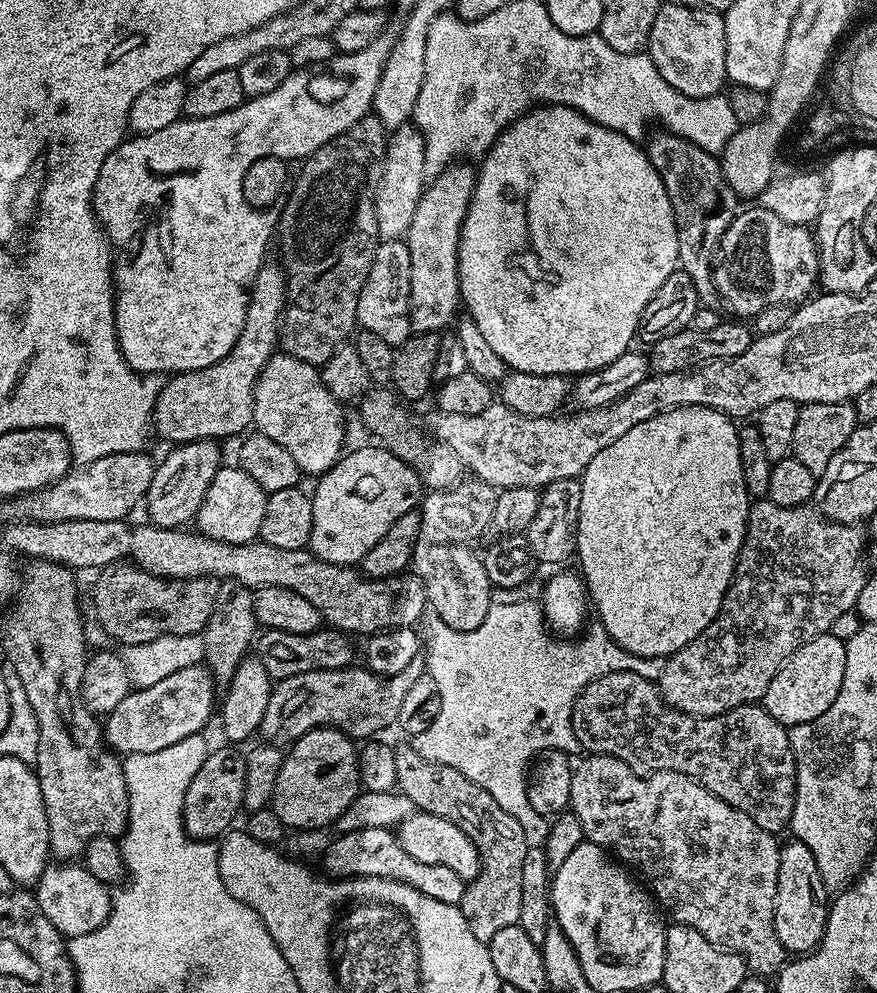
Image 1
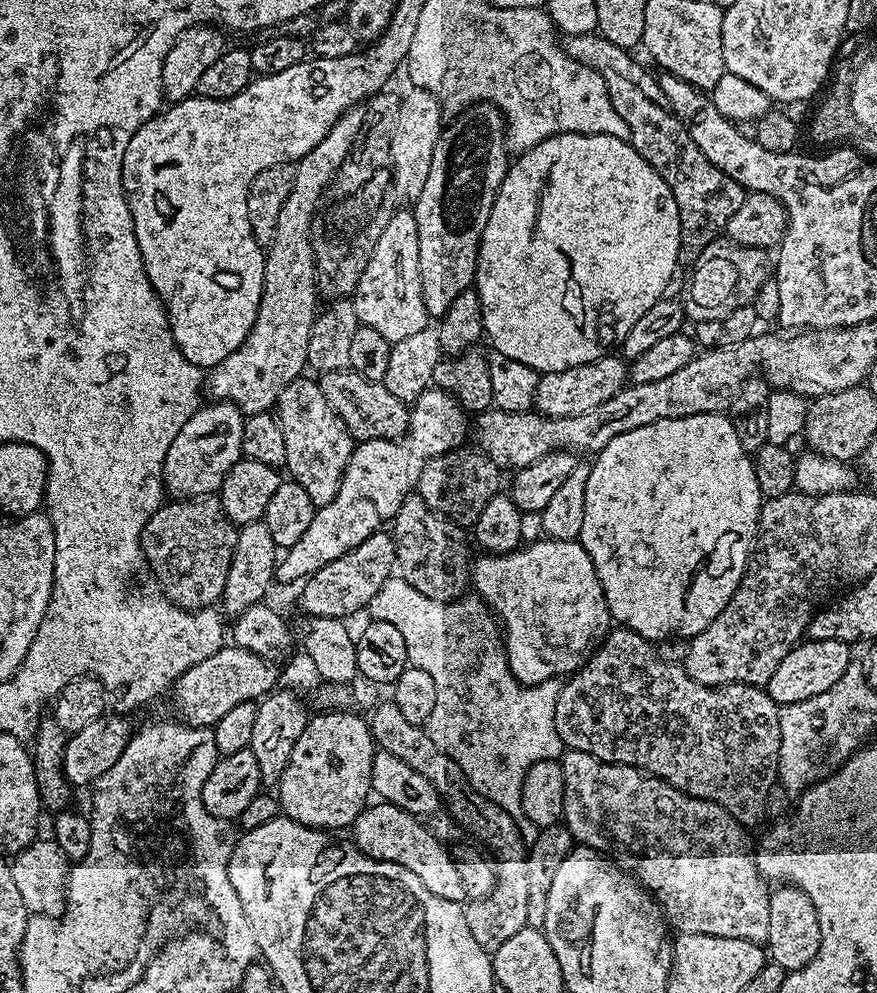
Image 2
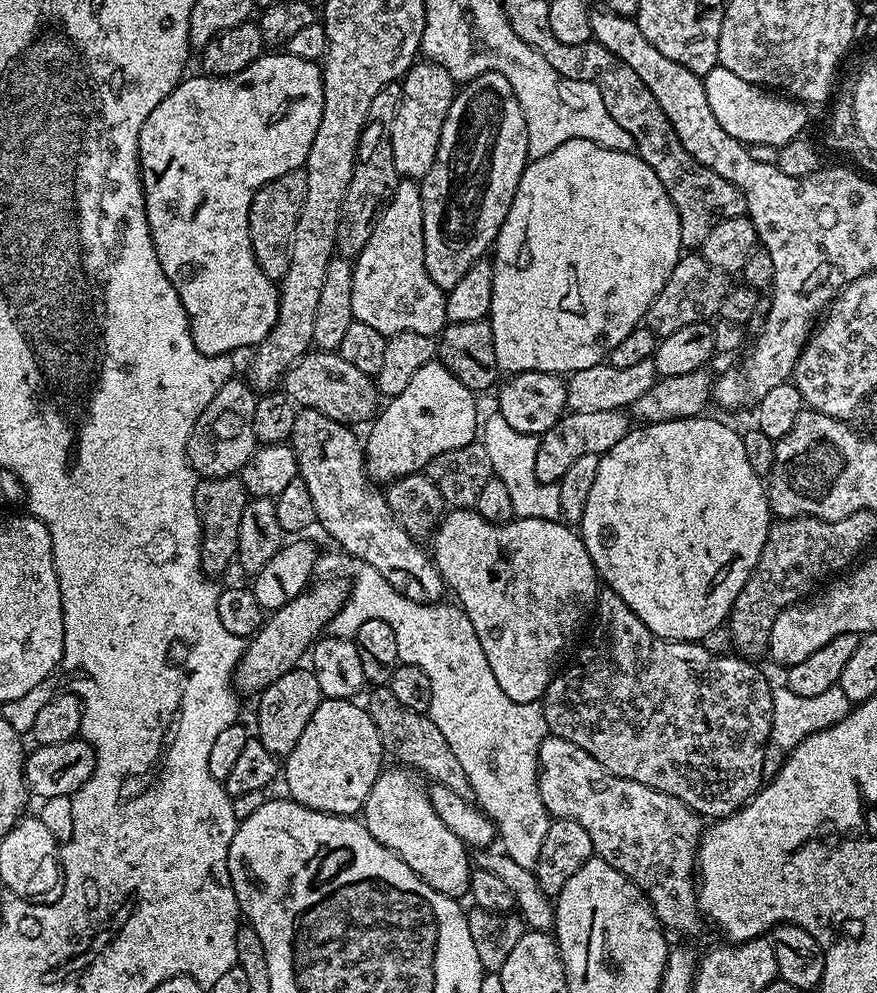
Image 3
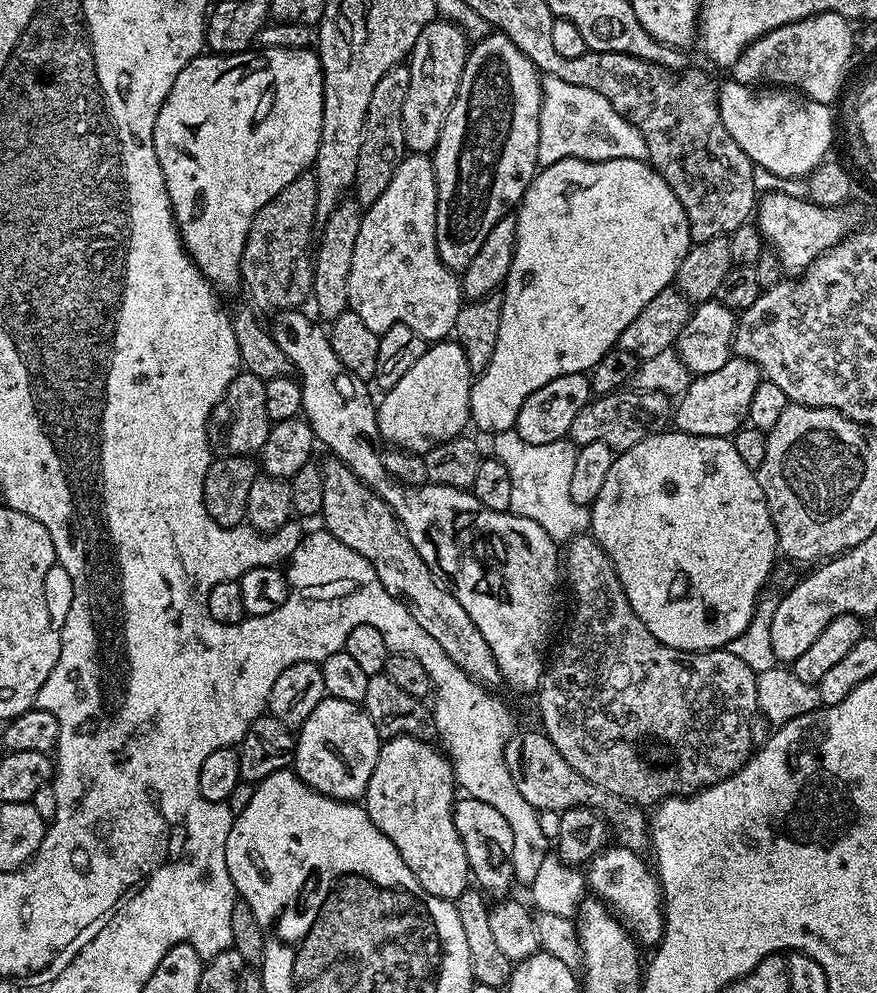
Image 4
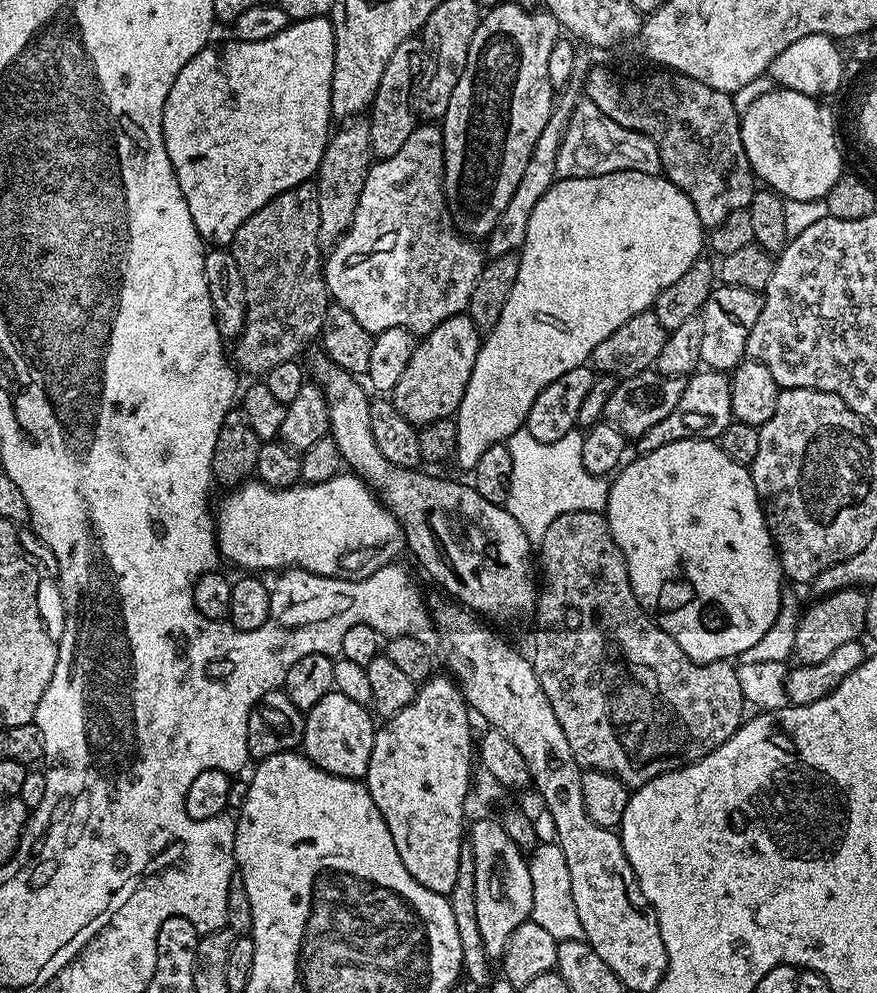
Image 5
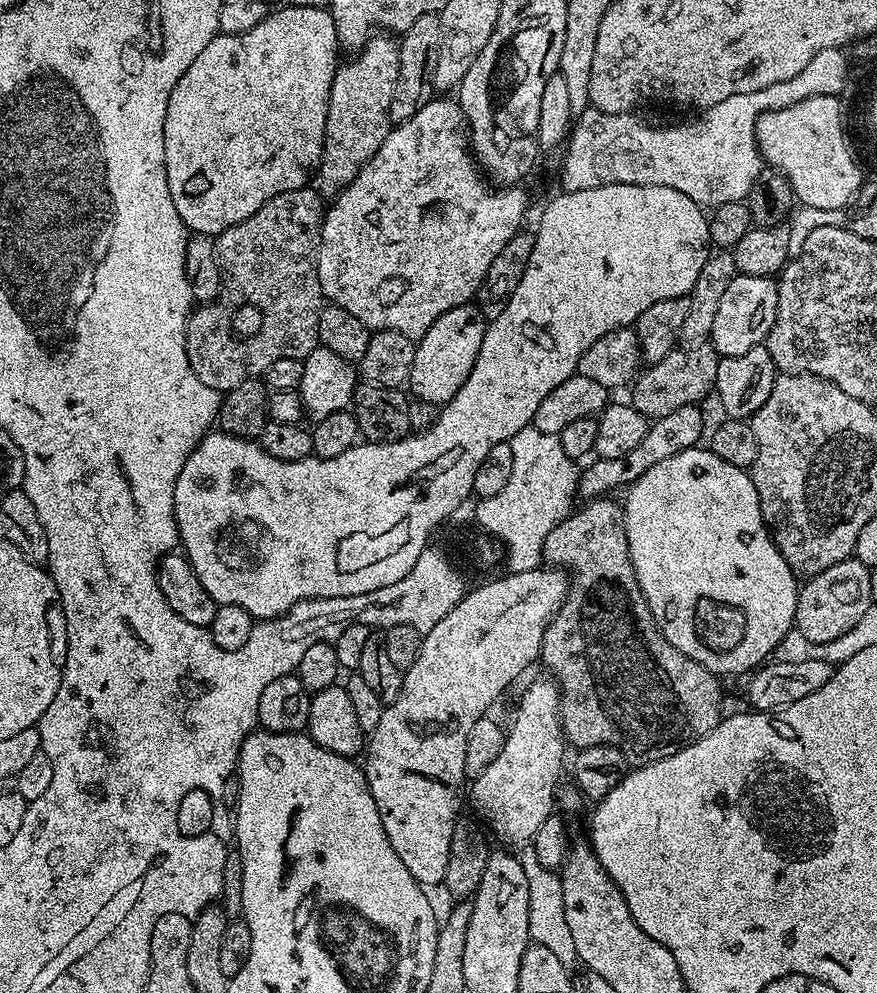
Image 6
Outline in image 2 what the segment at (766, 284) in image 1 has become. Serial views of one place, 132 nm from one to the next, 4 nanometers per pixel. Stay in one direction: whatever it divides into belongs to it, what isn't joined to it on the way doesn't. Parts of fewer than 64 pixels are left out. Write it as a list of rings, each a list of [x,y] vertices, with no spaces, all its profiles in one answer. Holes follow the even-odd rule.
[[[731,242],[707,244],[700,249],[691,265],[688,293],[682,296],[689,321],[718,320],[723,322],[735,308],[752,303],[758,290],[770,279],[770,256],[763,248],[747,248]]]

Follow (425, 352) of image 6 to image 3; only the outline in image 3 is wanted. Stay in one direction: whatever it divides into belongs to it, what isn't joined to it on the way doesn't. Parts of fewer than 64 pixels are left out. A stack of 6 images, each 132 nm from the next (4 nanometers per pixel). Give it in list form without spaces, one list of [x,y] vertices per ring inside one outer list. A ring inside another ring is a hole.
[[[439,359],[431,360],[402,390],[402,394],[391,397],[388,404],[379,409],[378,415],[371,421],[367,429],[368,440],[363,441],[362,447],[366,457],[366,467],[371,479],[376,482],[391,482],[399,476],[405,476],[411,472],[424,472],[428,465],[438,454],[446,454],[446,450],[458,450],[462,446],[473,443],[478,436],[478,416],[476,420],[477,397]]]

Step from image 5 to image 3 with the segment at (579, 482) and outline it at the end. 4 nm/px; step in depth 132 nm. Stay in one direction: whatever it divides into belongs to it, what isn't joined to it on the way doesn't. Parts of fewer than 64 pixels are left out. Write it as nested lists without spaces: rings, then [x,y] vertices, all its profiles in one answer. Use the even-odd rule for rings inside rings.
[[[496,410],[492,416],[483,417],[482,442],[486,446],[486,454],[490,454],[490,466],[495,479],[501,480],[506,485],[510,494],[510,502],[514,502],[516,516],[526,518],[542,518],[543,520],[560,520],[560,485],[544,484],[538,474],[534,474],[534,460],[538,458],[539,439],[535,436],[527,436],[502,418],[502,414]]]

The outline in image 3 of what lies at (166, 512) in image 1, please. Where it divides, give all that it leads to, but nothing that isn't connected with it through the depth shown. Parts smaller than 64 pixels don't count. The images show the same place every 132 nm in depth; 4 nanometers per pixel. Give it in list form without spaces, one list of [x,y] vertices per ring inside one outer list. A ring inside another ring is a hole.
[[[239,378],[227,380],[222,390],[214,394],[210,406],[202,410],[198,422],[194,422],[188,443],[188,460],[197,477],[235,476],[256,452],[258,445],[254,438],[254,406],[258,396],[245,381],[244,384]]]

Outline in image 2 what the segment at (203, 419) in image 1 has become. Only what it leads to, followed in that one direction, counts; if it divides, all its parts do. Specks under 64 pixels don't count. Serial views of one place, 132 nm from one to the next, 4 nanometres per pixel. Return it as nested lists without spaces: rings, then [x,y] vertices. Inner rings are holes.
[[[357,106],[348,109],[347,112],[330,126],[326,138],[310,150],[301,160],[295,161],[296,173],[294,174],[294,186],[290,198],[282,202],[282,211],[278,214],[278,226],[274,230],[272,243],[267,245],[264,257],[264,285],[262,286],[262,298],[258,306],[258,314],[254,318],[254,326],[250,326],[250,334],[222,362],[212,367],[206,376],[206,392],[213,401],[233,404],[244,413],[245,417],[253,416],[259,412],[267,412],[275,409],[276,400],[282,394],[290,382],[301,379],[308,362],[308,343],[310,342],[310,330],[314,326],[318,315],[316,308],[316,296],[318,297],[318,285],[316,283],[316,262],[312,259],[312,237],[310,235],[314,227],[314,217],[322,203],[324,191],[328,189],[336,172],[348,160],[353,148],[356,147],[366,127],[366,112],[363,107]]]

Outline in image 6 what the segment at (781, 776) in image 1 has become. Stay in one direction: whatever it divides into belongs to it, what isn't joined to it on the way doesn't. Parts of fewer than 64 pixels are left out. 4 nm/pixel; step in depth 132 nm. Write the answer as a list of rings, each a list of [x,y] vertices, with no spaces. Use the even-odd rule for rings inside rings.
[[[592,498],[587,501],[585,508],[577,507],[568,513],[563,520],[560,520],[550,534],[546,534],[544,543],[543,559],[549,565],[555,566],[561,570],[566,570],[570,577],[568,582],[568,593],[564,595],[564,601],[561,602],[559,610],[552,615],[546,626],[546,634],[542,638],[540,647],[539,663],[548,667],[547,675],[551,677],[557,688],[560,689],[560,725],[564,731],[565,741],[569,745],[573,744],[573,749],[579,750],[589,748],[590,746],[614,746],[622,752],[625,761],[629,765],[639,766],[658,762],[662,758],[670,758],[670,754],[678,754],[678,750],[688,747],[695,740],[701,740],[710,730],[714,730],[720,725],[722,711],[720,712],[720,703],[724,696],[720,693],[721,681],[706,666],[686,658],[660,633],[660,627],[654,622],[650,606],[640,589],[640,583],[634,570],[634,562],[630,558],[628,549],[628,539],[624,533],[624,509],[619,503],[615,504],[612,498]]]

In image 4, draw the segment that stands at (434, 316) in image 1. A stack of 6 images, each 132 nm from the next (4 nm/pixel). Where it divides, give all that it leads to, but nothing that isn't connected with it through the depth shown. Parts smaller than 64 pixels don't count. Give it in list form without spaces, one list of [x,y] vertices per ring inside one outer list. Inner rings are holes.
[[[492,30],[489,31],[488,35],[471,45],[464,63],[456,97],[452,100],[448,117],[442,126],[442,134],[436,143],[436,151],[432,156],[432,165],[436,171],[436,193],[438,194],[436,245],[442,262],[452,272],[459,274],[466,270],[466,266],[470,266],[470,261],[474,259],[474,254],[478,254],[486,234],[490,234],[490,230],[494,230],[494,222],[498,222],[503,216],[509,215],[519,205],[521,198],[524,197],[524,191],[527,190],[530,182],[536,177],[538,171],[538,138],[540,137],[538,118],[540,117],[540,101],[543,99],[544,90],[541,73],[532,65],[530,58],[526,58],[526,54],[522,54],[522,50],[518,50],[518,46],[514,46],[514,42],[510,42],[510,38],[506,38],[502,32]]]

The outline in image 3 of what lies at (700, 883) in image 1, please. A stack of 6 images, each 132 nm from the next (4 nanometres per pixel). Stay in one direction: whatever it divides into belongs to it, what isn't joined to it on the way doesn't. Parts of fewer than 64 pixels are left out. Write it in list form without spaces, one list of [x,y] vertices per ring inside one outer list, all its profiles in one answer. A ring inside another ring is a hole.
[[[549,734],[544,737],[536,755],[536,767],[538,790],[549,817],[573,820],[578,822],[578,826],[583,826],[586,834],[590,834],[593,853],[599,859],[610,862],[614,870],[618,870],[644,891],[665,929],[673,928],[676,932],[694,931],[696,916],[698,917],[698,904],[694,899],[694,869],[702,839],[700,813],[686,807],[681,800],[670,794],[642,786],[642,782],[610,774],[593,756],[586,754],[582,746],[574,746],[574,742],[561,736]]]

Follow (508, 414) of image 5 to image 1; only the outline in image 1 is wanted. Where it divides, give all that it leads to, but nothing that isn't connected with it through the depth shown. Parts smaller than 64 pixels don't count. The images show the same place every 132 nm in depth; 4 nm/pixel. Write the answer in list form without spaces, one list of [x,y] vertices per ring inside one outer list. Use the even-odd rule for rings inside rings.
[[[549,104],[547,106],[537,106],[529,110],[524,115],[519,116],[513,124],[509,124],[500,133],[500,137],[492,141],[492,147],[483,153],[480,162],[481,164],[478,164],[478,171],[476,173],[476,185],[472,191],[472,201],[468,207],[466,218],[460,227],[460,241],[458,242],[460,298],[467,315],[472,316],[474,322],[478,322],[478,330],[482,333],[482,338],[486,338],[486,342],[498,354],[498,358],[502,358],[502,362],[507,364],[511,371],[525,372],[526,374],[554,374],[555,376],[575,378],[583,376],[586,372],[597,372],[600,368],[610,366],[610,362],[614,362],[614,358],[618,358],[623,352],[627,352],[633,347],[632,339],[637,339],[640,331],[640,319],[650,302],[650,298],[654,298],[654,294],[658,294],[658,286],[662,286],[662,282],[666,282],[666,278],[670,278],[670,274],[677,271],[678,268],[678,230],[674,222],[670,198],[662,186],[662,178],[658,178],[658,174],[650,162],[647,151],[637,141],[631,140],[629,136],[625,136],[623,132],[615,132],[609,128],[603,128],[602,125],[596,124],[590,118],[583,116],[581,112],[577,112],[575,108],[567,108],[561,104]]]

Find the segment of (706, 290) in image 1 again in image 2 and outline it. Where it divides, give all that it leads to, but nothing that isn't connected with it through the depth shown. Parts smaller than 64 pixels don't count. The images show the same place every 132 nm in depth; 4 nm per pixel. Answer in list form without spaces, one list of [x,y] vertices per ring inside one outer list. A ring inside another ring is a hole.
[[[599,34],[564,36],[562,47],[570,59],[590,66],[603,78],[606,82],[606,90],[610,94],[610,102],[614,106],[614,110],[618,110],[618,118],[622,118],[622,122],[626,122],[626,126],[630,130],[632,148],[638,150],[638,154],[642,154],[642,158],[646,158],[646,162],[650,162],[653,170],[663,178],[666,186],[670,186],[670,190],[674,194],[674,202],[678,202],[678,214],[680,215],[679,263],[685,264],[685,266],[691,265],[701,248],[707,244],[717,243],[721,239],[730,218],[734,218],[734,210],[738,210],[738,206],[742,206],[746,190],[734,178],[722,174],[722,170],[718,170],[718,166],[714,166],[714,162],[710,162],[710,158],[706,158],[706,154],[702,154],[702,150],[698,150],[698,146],[694,146],[694,138],[690,138],[690,134],[684,129],[683,122],[668,107],[668,99],[666,94],[662,94],[659,79],[655,75],[652,77],[632,57],[635,55],[629,49],[614,46],[614,42],[610,42]]]

